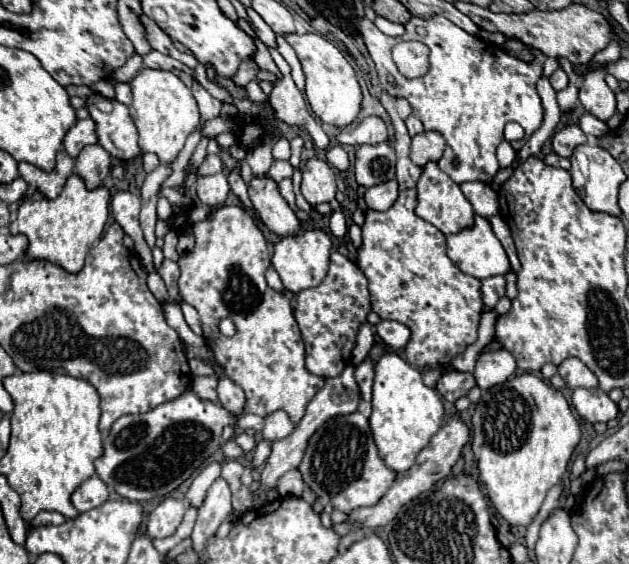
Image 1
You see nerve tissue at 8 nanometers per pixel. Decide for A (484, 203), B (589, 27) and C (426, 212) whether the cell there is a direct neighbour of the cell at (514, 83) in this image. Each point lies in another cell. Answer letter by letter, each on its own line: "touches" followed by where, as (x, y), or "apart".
A: touches (476, 180)
B: touches (539, 51)
C: touches (446, 174)

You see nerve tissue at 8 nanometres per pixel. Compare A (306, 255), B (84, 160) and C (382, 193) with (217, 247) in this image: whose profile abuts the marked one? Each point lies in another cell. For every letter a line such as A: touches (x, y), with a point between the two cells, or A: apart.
A: touches (270, 255)
B: apart
C: apart

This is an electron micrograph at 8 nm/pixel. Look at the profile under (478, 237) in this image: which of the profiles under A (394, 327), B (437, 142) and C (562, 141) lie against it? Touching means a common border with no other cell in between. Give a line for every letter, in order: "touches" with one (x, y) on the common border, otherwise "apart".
A: apart
B: apart
C: apart

